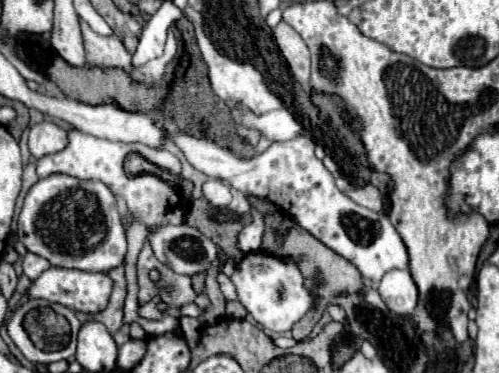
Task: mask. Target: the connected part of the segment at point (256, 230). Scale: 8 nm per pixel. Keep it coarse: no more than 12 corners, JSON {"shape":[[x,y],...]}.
{"shape":[[256,211],[252,225],[238,235],[244,253],[260,249],[264,215]]}

